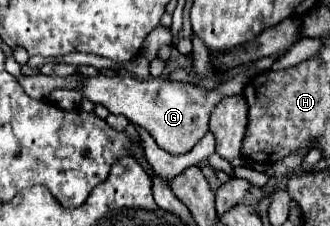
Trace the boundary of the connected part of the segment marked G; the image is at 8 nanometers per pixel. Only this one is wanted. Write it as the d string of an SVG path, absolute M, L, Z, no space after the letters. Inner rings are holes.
M96 75L96 77L82 79L78 93L90 99L92 103L104 105L110 113L124 115L132 123L144 127L156 139L156 143L168 153L182 155L182 153L188 153L200 141L200 137L208 131L208 119L216 103L226 95L242 93L244 85L246 85L246 75L236 75L234 79L230 79L228 83L212 91L206 91L190 83L178 83L178 81L168 81L168 79L138 81L130 75L126 77Z

